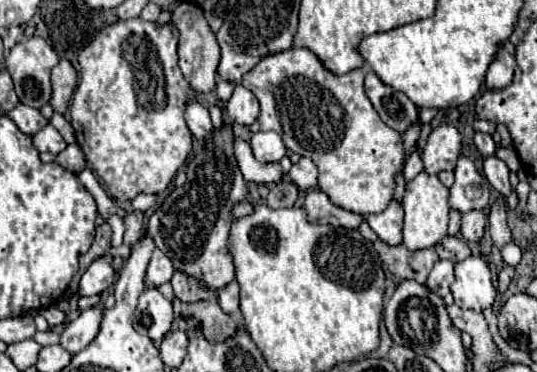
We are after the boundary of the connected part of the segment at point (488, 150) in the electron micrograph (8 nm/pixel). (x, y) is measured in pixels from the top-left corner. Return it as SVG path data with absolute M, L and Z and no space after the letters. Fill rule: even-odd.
M477 132L477 134L475 134L475 146L477 146L477 150L481 152L483 158L493 156L493 154L497 152L497 146L495 146L491 134L481 134L481 132Z

